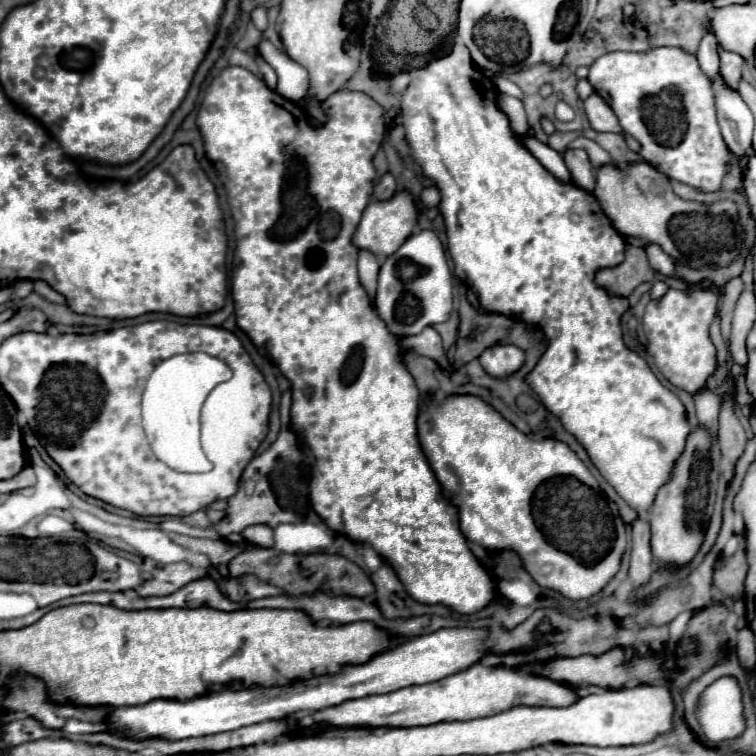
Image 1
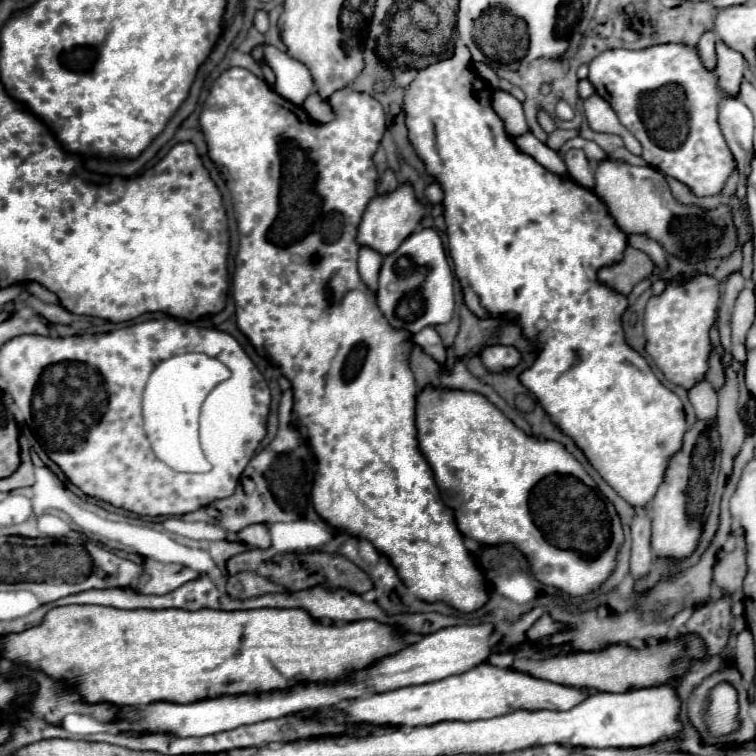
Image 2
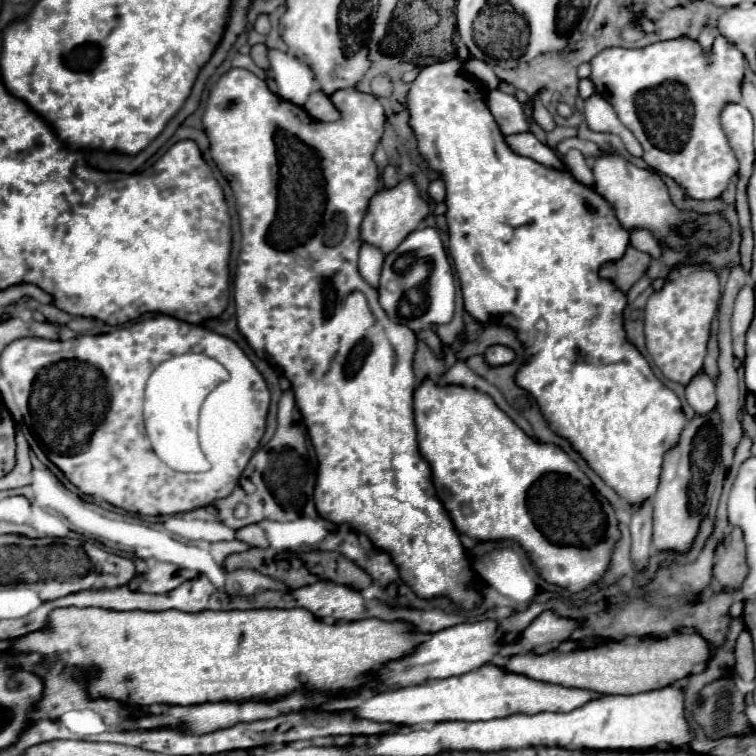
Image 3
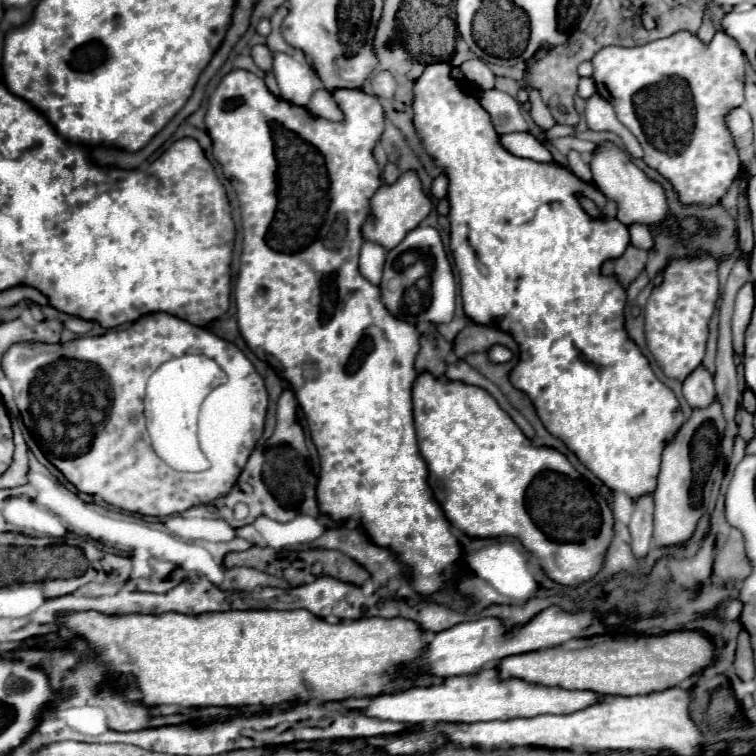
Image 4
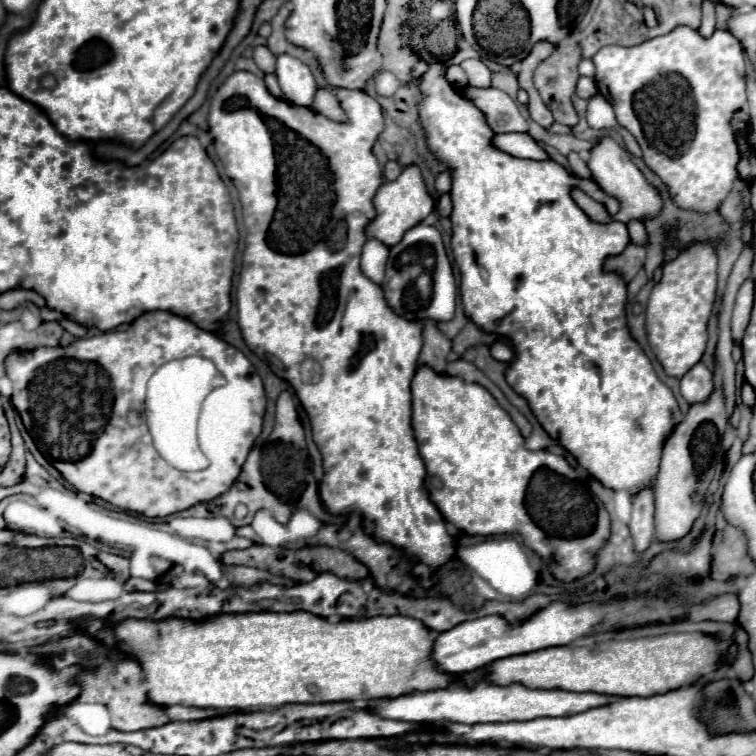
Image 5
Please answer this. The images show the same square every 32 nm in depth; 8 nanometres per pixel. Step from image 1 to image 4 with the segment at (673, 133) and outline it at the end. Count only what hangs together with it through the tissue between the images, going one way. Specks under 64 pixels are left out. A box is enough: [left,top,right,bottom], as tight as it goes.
[592,32,746,204]

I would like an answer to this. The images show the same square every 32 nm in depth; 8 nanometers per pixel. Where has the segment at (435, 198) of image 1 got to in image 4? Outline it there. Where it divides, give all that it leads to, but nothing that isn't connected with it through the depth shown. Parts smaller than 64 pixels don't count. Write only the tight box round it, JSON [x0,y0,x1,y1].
[430,174,448,200]

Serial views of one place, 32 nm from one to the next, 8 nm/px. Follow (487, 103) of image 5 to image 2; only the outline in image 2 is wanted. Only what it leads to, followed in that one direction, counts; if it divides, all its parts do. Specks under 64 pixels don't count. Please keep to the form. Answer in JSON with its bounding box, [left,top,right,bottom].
[494,90,526,136]

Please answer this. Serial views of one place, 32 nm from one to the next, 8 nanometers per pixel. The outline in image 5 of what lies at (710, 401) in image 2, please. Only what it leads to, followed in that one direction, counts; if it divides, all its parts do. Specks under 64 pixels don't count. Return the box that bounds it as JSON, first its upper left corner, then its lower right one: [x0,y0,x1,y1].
[680,362,714,404]

